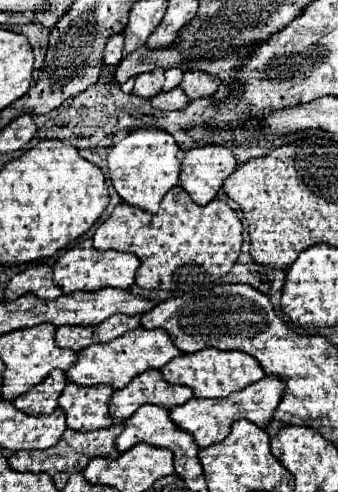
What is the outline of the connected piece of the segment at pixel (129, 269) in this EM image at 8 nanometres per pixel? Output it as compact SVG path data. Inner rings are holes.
M72 247L68 249L54 265L54 283L64 291L64 293L74 293L74 291L100 291L106 287L116 287L116 289L128 289L134 285L134 275L138 271L138 257L132 253L120 253L120 251L96 251L84 249L84 247Z

